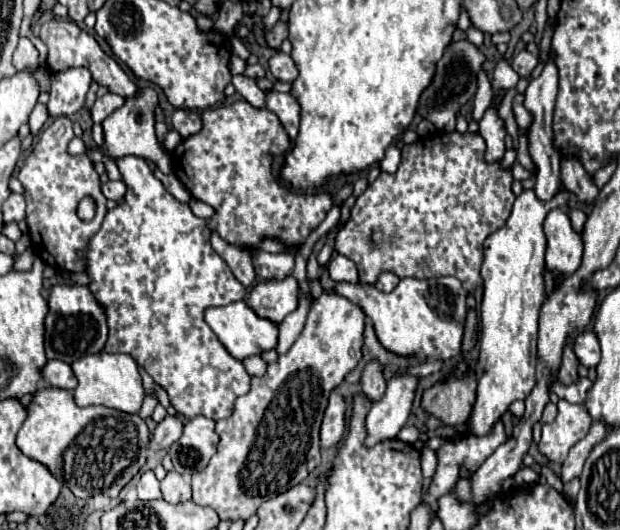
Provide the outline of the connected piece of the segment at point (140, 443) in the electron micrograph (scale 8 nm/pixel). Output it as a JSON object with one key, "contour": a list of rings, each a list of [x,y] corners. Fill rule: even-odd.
{"contour":[[[43,387],[27,405],[27,419],[17,433],[17,447],[29,457],[43,463],[51,475],[67,485],[79,499],[87,499],[111,483],[129,467],[145,463],[149,441],[147,423],[139,415],[129,415],[117,409],[91,405],[77,407],[73,391]],[[71,447],[69,455],[63,455]]]}

